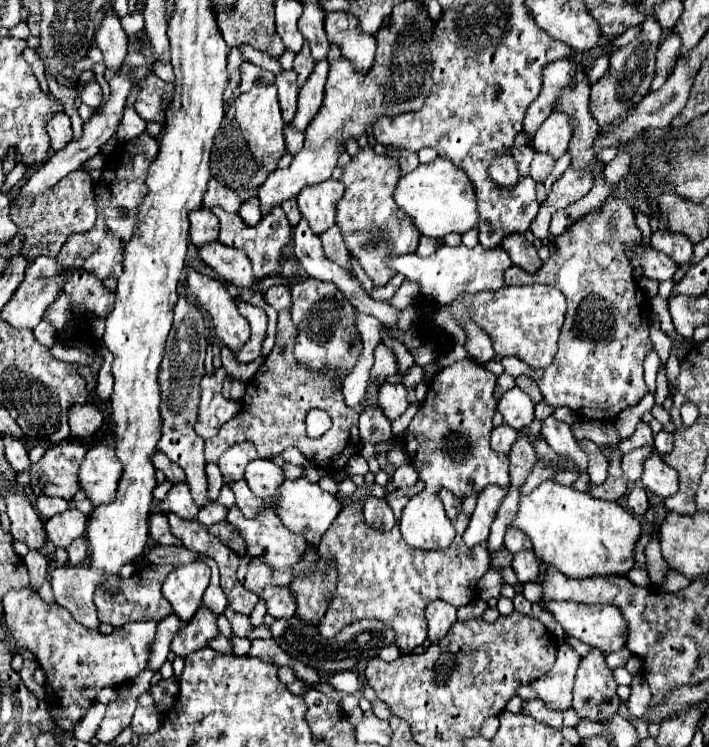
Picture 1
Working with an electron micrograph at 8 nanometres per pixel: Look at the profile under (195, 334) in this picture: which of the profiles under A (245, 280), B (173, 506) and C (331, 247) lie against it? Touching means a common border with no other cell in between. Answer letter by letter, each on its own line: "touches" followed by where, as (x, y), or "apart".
A: apart
B: touches (192, 495)
C: apart

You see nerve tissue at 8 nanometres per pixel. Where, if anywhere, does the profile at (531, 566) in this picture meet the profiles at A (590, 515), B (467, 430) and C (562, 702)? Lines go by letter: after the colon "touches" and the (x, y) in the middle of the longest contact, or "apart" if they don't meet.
A: touches (536, 555)
B: apart
C: apart

